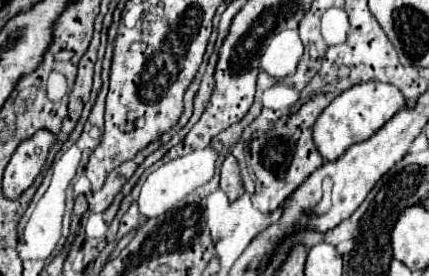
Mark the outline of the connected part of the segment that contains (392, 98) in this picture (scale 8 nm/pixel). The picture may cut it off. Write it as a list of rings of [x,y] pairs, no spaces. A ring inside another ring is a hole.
[[[367,81],[353,85],[351,89],[343,91],[339,97],[335,97],[325,111],[319,115],[317,123],[313,125],[313,143],[323,159],[337,161],[351,145],[361,143],[375,135],[397,111],[405,107],[405,99],[401,91],[393,85],[379,83],[379,81]]]

